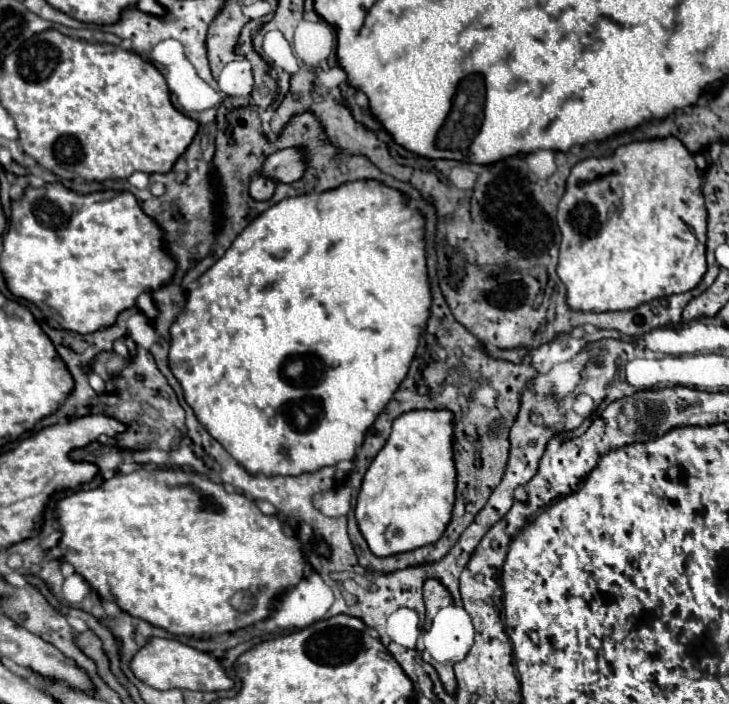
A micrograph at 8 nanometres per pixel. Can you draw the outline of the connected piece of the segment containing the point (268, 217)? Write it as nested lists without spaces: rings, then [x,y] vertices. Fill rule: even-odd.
[[[359,180],[359,182],[349,182],[349,184],[343,184],[335,190],[329,190],[329,192],[321,192],[321,194],[305,194],[305,196],[295,196],[295,198],[285,198],[281,200],[279,204],[271,206],[267,212],[263,212],[259,218],[255,218],[235,240],[233,244],[229,246],[229,250],[223,254],[223,258],[219,258],[199,280],[197,280],[197,286],[193,290],[187,292],[187,302],[185,302],[185,308],[179,312],[179,316],[175,318],[175,322],[171,324],[171,348],[169,348],[169,368],[173,372],[173,376],[179,380],[181,388],[183,388],[183,396],[185,396],[185,402],[193,408],[197,420],[203,424],[203,428],[251,474],[251,476],[257,476],[257,474],[263,474],[263,476],[299,476],[299,474],[309,474],[309,472],[315,472],[323,466],[333,466],[335,462],[341,462],[341,460],[353,460],[355,452],[359,450],[359,446],[363,444],[365,440],[365,432],[367,428],[375,422],[375,418],[379,416],[379,412],[385,408],[385,404],[389,402],[389,398],[393,396],[393,390],[399,388],[401,380],[407,376],[407,370],[409,370],[409,364],[415,356],[415,350],[417,350],[417,344],[419,344],[419,334],[423,330],[423,326],[427,324],[427,314],[429,314],[429,304],[431,304],[431,294],[429,294],[429,284],[427,284],[427,268],[425,268],[425,242],[423,242],[423,218],[419,212],[415,210],[409,210],[405,208],[405,202],[407,198],[397,192],[397,190],[391,190],[379,182],[367,182],[367,180]],[[295,408],[301,408],[301,410],[313,410],[313,416],[309,416],[305,422],[301,420],[301,426],[297,426],[293,422],[293,412]],[[289,450],[289,456],[291,458],[285,458],[283,452]]]

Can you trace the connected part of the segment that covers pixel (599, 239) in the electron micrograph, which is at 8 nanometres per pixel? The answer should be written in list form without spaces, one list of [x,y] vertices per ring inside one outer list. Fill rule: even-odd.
[[[665,138],[665,140],[647,140],[647,142],[631,142],[621,148],[617,148],[611,156],[605,158],[587,158],[579,162],[571,176],[567,178],[567,190],[559,202],[557,212],[557,226],[561,230],[561,248],[559,248],[559,264],[557,264],[557,276],[567,288],[567,306],[571,310],[579,312],[623,312],[633,310],[649,300],[681,294],[693,290],[703,274],[707,272],[705,262],[705,232],[707,232],[707,210],[705,200],[701,192],[701,176],[697,174],[697,166],[693,162],[691,152],[677,140],[677,138]]]

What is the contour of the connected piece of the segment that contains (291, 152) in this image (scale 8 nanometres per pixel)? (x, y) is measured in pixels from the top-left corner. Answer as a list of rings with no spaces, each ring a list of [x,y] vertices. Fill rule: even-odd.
[[[295,148],[279,150],[271,156],[267,156],[261,166],[261,174],[265,178],[269,178],[273,182],[283,182],[283,184],[291,184],[291,182],[299,180],[303,176],[303,170],[305,170],[303,154]]]

